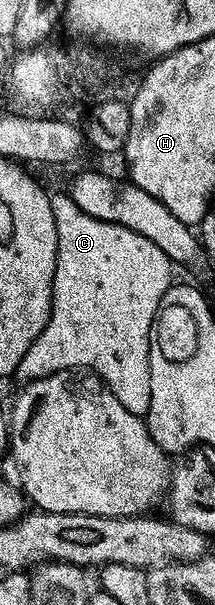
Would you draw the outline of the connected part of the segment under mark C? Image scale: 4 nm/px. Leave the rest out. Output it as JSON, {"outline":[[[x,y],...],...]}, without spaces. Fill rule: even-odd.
{"outline":[[[67,194],[51,196],[53,218],[57,222],[57,266],[53,274],[51,317],[41,334],[21,358],[17,373],[20,381],[52,376],[55,372],[86,370],[94,374],[115,395],[117,402],[135,416],[146,417],[151,397],[149,346],[151,328],[159,315],[159,306],[171,289],[173,263],[149,238],[123,225],[99,221],[78,208]]]}

